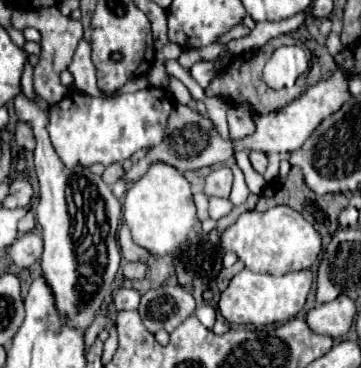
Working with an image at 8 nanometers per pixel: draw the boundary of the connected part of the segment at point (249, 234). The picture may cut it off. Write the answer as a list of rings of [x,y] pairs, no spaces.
[[[278,205],[264,213],[260,211],[242,213],[234,225],[222,231],[220,245],[224,247],[224,253],[228,251],[236,253],[238,259],[244,261],[244,265],[250,271],[270,273],[270,275],[284,275],[288,271],[300,271],[312,267],[322,249],[320,233],[288,205]]]

